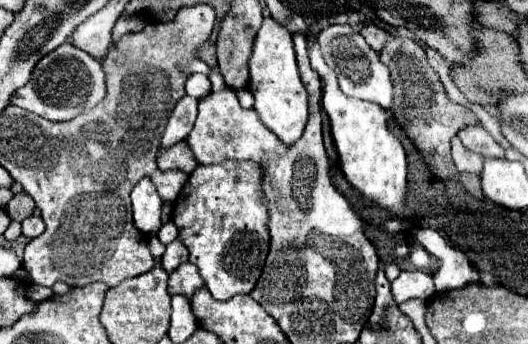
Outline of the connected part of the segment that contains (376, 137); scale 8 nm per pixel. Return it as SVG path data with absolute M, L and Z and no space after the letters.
M309 40L309 58L311 68L321 76L323 80L323 98L321 104L331 120L331 132L333 140L339 152L339 162L345 178L353 184L357 192L369 202L377 204L381 208L387 208L395 214L405 214L403 222L411 216L407 204L405 204L405 192L407 192L407 160L405 150L401 142L389 132L387 128L387 112L375 102L349 98L339 90L335 72L325 64L319 44L315 40Z

